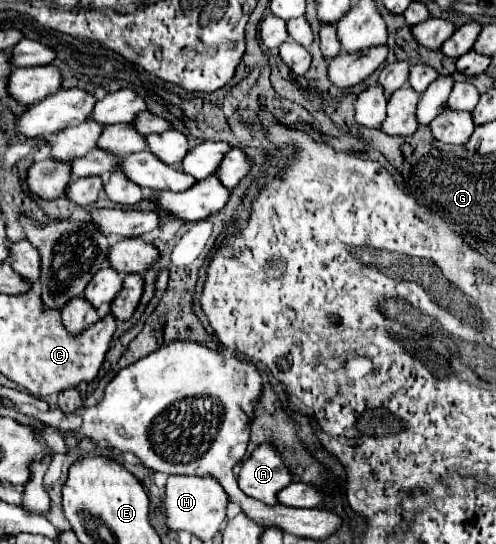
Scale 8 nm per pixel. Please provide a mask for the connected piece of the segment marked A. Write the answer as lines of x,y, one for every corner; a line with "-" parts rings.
266,444
254,450
238,474
240,490
246,496
252,496
268,506
278,504
276,494
290,482
290,472
284,466
278,450

